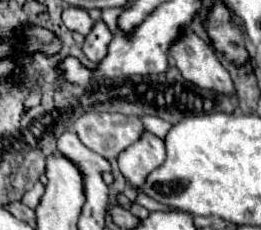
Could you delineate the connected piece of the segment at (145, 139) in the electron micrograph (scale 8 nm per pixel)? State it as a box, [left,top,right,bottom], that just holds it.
[118,131,166,187]

